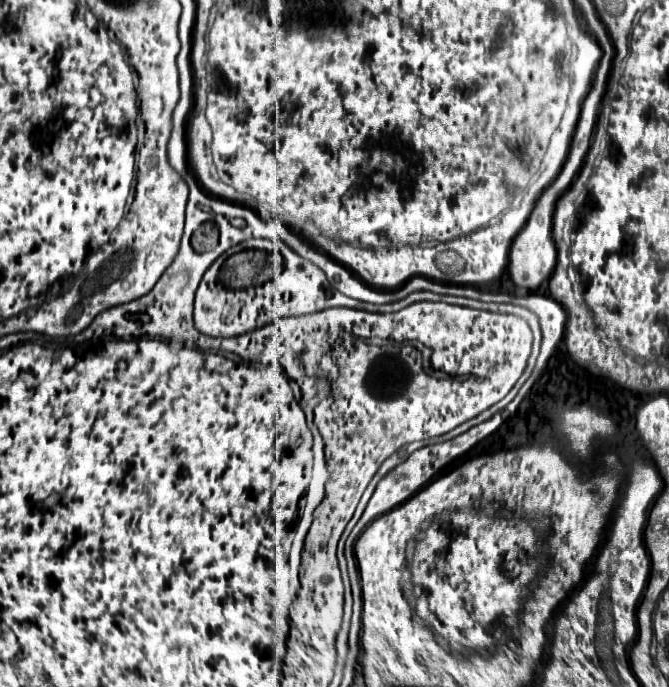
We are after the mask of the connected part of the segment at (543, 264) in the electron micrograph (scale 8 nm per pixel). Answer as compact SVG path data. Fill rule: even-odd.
M539 200L535 204L535 210L531 212L527 224L523 226L523 230L515 236L513 244L511 244L511 252L509 252L509 272L511 278L517 286L521 288L529 288L535 290L539 288L539 284L551 276L553 268L555 268L555 242L551 236L551 218L553 218L553 208L555 208L557 200Z

